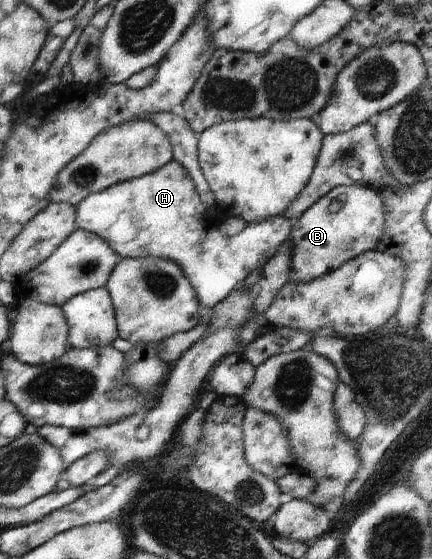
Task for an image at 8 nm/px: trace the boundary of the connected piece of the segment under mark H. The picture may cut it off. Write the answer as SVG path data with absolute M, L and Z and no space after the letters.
M175 159L171 160L165 166L159 168L159 170L141 175L140 177L134 178L133 180L123 181L109 188L103 189L102 191L90 194L86 196L77 206L76 206L76 219L75 219L75 229L85 229L86 231L91 231L97 236L100 236L119 256L123 259L134 259L139 257L163 257L164 259L169 259L175 264L179 265L179 268L183 269L183 274L187 277L187 280L191 283L191 286L196 290L198 294L198 302L203 304L208 308L213 308L216 304L219 304L222 300L225 300L228 295L241 284L247 275L251 273L252 270L258 269L261 266L265 266L265 263L274 255L274 252L288 240L288 234L291 232L292 221L287 220L285 216L279 215L271 217L267 220L261 221L260 223L247 225L239 234L234 237L229 238L228 236L223 236L223 233L217 228L209 228L207 230L207 215L209 214L208 208L201 202L199 193L196 191L193 179L191 175L182 167L180 162Z

